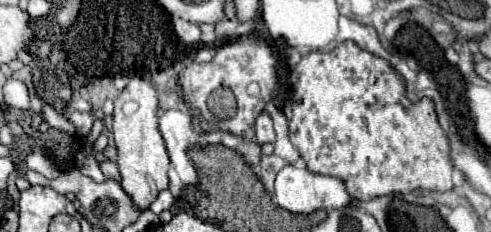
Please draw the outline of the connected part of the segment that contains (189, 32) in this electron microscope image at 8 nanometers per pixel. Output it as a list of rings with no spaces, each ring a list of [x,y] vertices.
[[[174,18],[172,20],[174,24],[174,30],[178,34],[178,38],[186,44],[196,44],[200,38],[202,38],[202,30],[198,28],[198,24],[192,24],[192,22],[186,22],[182,18]]]

